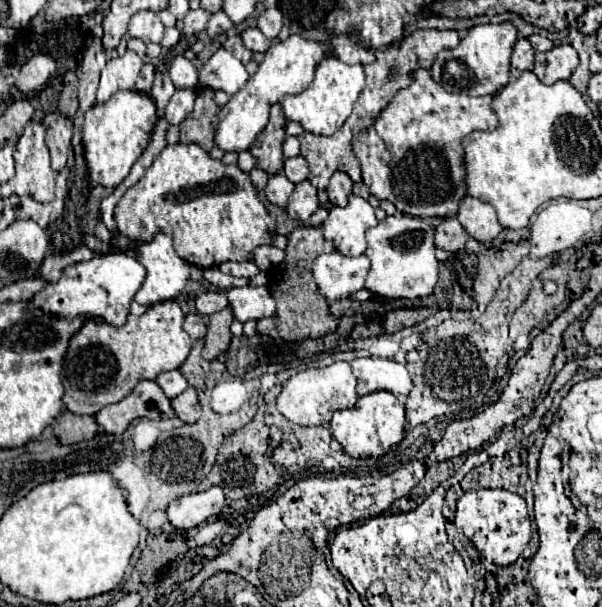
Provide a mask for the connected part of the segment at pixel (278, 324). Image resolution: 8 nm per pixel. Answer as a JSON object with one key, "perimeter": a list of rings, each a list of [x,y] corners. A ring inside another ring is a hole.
{"perimeter":[[[303,225],[289,235],[289,243],[285,247],[285,261],[267,273],[269,275],[267,287],[275,297],[277,311],[275,315],[257,321],[257,333],[283,341],[301,341],[309,337],[323,337],[337,327],[339,319],[329,313],[327,299],[319,295],[319,287],[313,281],[313,273],[311,273],[313,261],[321,253],[331,253],[331,251],[335,251],[335,247],[323,239],[323,231],[319,227]]]}

